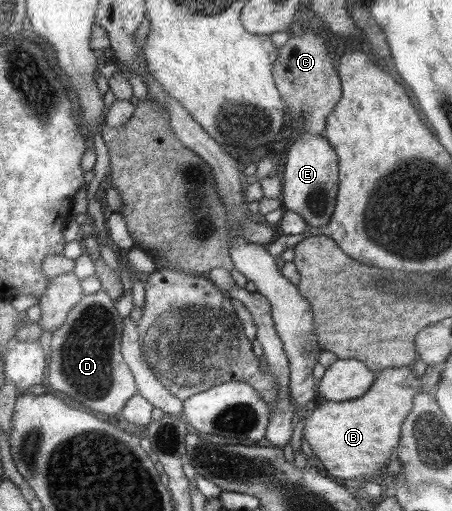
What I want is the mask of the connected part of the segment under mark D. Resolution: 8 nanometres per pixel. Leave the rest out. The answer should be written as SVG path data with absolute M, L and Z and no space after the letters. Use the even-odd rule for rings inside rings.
M99 289L95 293L84 295L72 307L64 324L52 331L50 339L50 356L47 359L45 380L52 390L64 392L74 398L82 409L89 412L102 414L119 414L123 406L132 396L135 396L136 384L131 369L124 362L120 352L120 343L123 332L124 320L114 309L114 302L108 298L106 291Z

